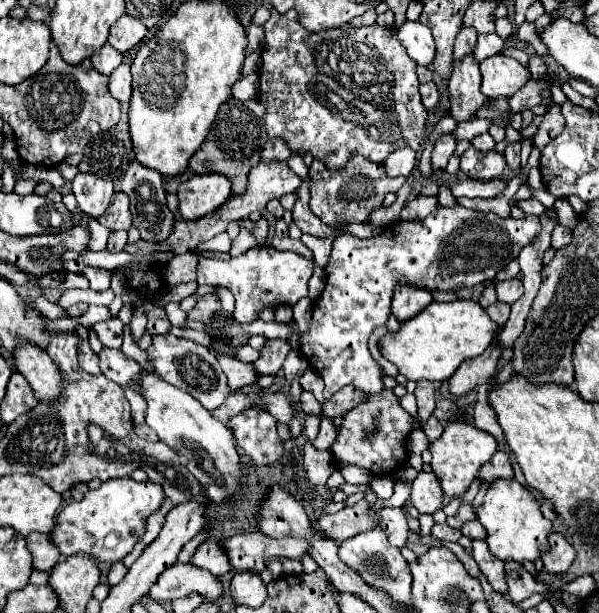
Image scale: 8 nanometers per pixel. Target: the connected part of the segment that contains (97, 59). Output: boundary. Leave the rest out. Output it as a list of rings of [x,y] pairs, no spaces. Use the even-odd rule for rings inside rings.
[[[104,44],[92,58],[92,66],[102,72],[102,74],[112,74],[112,70],[122,62],[122,54],[112,46],[112,44]]]

